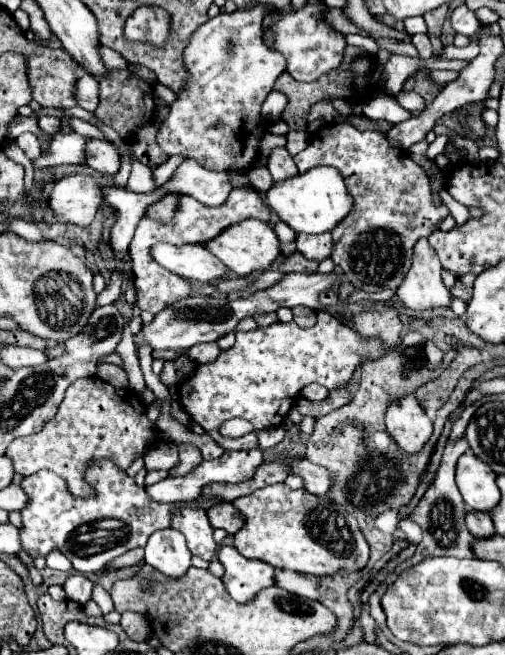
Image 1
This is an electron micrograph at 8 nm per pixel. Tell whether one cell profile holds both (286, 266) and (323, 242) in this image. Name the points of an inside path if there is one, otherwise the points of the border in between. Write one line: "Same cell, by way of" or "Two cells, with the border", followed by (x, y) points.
Two cells, with the border (298, 250), (305, 257), (307, 257), (308, 260), (318, 260), (319, 262)

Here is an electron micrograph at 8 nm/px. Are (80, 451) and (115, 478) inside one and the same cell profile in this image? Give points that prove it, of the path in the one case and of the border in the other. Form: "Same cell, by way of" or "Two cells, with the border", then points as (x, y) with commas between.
Two cells, with the border (77, 499), (86, 499), (96, 495), (96, 488), (86, 478), (88, 468), (92, 464), (112, 461), (119, 469), (126, 471)

